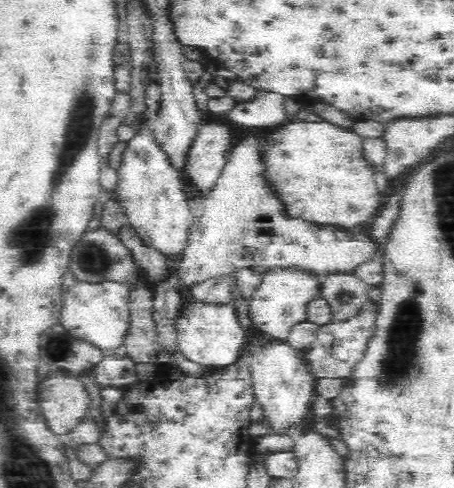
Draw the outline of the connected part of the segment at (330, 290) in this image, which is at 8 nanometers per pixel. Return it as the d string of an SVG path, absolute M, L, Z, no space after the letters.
M329 273L323 275L321 298L333 308L332 322L349 320L351 316L337 316L343 310L343 304L353 302L355 306L364 306L369 302L366 296L368 286L354 273Z

